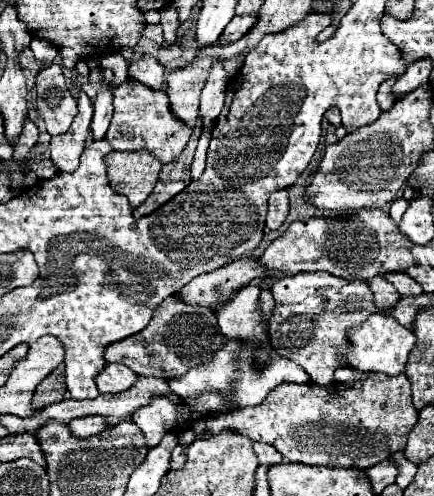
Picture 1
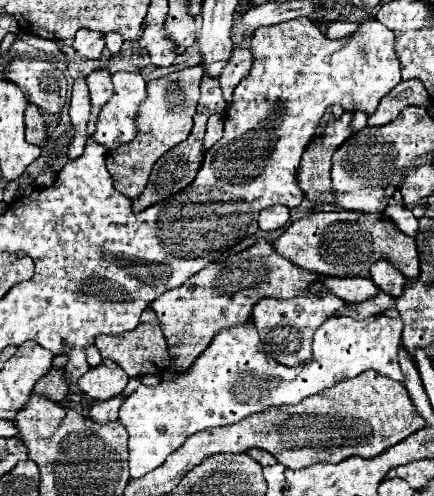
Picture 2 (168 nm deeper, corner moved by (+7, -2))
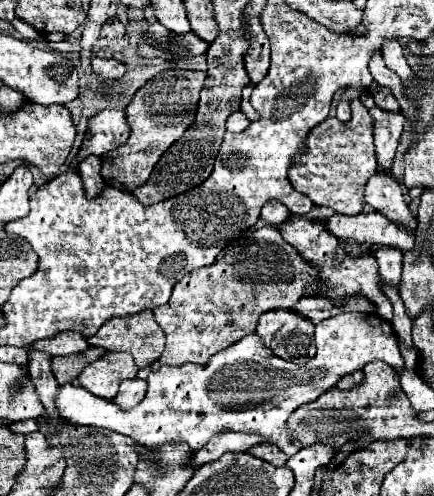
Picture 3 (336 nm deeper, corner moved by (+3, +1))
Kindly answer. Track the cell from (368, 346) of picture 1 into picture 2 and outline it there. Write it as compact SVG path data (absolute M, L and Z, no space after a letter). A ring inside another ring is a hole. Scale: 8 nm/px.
M374 315L362 321L350 317L330 317L312 339L312 357L298 365L286 367L260 349L256 327L246 321L236 329L224 329L216 341L196 359L196 363L176 375L172 381L160 381L154 387L140 385L120 409L120 423L128 431L128 466L130 477L138 479L154 471L184 441L204 429L232 425L254 413L296 405L304 397L312 397L344 379L358 377L366 369L384 373L404 383L398 365L398 347L402 337L402 321Z

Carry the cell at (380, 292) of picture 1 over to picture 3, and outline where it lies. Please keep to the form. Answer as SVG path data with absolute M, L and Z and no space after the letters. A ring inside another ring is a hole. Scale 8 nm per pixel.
M262 226L254 230L244 244L232 248L210 266L194 270L192 274L188 274L188 278L182 278L174 286L170 302L154 310L156 322L166 334L166 348L160 356L160 364L164 366L182 366L188 362L204 364L218 350L224 350L226 346L238 342L242 336L252 334L256 330L256 324L262 312L276 310L276 308L292 308L300 298L308 296L310 290L316 290L316 294L326 292L324 282L320 282L316 268L312 268L312 264L306 262L296 252L296 248L290 246L280 236L278 228Z

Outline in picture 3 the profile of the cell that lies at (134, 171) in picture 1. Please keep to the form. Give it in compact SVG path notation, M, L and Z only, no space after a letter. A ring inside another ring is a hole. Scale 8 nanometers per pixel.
M164 70L158 76L150 78L132 96L128 104L128 124L132 130L130 138L126 140L126 144L102 156L102 178L106 184L122 192L134 192L136 188L146 184L160 156L188 130L188 126L192 126L204 80L206 72Z

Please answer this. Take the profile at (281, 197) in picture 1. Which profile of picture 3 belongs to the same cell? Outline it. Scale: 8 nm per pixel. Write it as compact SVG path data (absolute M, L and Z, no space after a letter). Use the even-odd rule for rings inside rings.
M268 202L264 208L262 208L262 214L260 218L266 222L266 224L272 224L272 226L280 226L284 224L288 218L290 218L290 210L282 204L282 202Z

